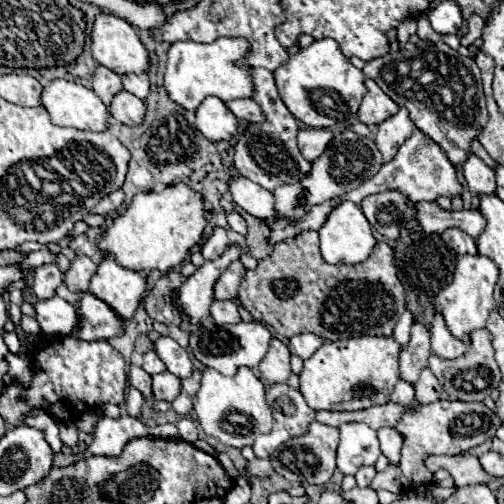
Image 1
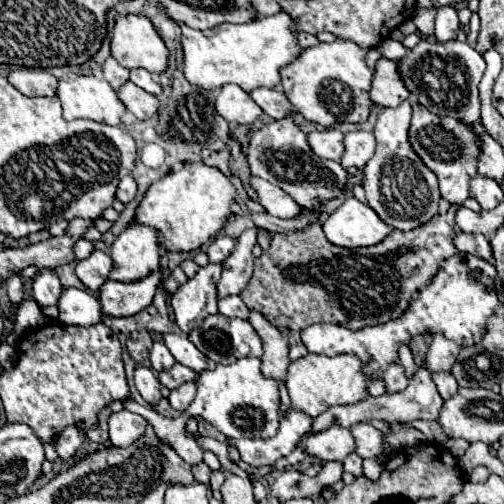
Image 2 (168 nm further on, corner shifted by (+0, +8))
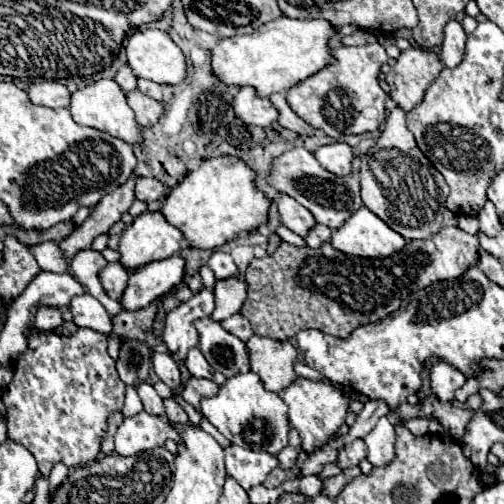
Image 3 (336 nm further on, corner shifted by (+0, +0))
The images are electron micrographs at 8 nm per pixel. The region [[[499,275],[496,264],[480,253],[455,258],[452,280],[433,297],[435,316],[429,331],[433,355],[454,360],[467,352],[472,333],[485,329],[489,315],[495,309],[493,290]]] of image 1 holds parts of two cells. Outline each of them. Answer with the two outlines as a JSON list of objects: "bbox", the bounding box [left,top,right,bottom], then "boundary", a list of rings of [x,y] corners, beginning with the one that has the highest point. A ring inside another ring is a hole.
[{"bbox":[433,253,499,345],"boundary":[[[480,253],[462,255],[455,258],[452,280],[433,297],[433,307],[444,317],[450,334],[466,345],[470,344],[473,332],[485,329],[489,315],[495,309],[493,290],[499,275],[499,268],[490,258]]]},{"bbox":[430,311,468,360],"boundary":[[[435,311],[430,329],[431,350],[433,355],[444,360],[454,360],[462,357],[468,350],[468,345],[450,334],[446,327],[444,317],[439,311]]]}]

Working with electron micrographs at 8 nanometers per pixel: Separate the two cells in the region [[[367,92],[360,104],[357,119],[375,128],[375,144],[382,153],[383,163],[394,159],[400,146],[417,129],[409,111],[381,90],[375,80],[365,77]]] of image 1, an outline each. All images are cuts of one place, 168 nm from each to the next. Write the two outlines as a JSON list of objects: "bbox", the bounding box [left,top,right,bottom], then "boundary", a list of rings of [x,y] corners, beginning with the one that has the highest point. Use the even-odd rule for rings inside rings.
[{"bbox":[357,77,399,128],"boundary":[[[365,77],[367,92],[360,104],[357,119],[366,126],[376,128],[376,125],[384,122],[390,116],[399,112],[399,107],[388,94],[381,90],[375,80]]]},{"bbox":[375,107,416,163],"boundary":[[[399,107],[398,113],[376,125],[375,144],[382,153],[383,163],[394,159],[400,146],[412,136],[416,129],[405,107]]]}]

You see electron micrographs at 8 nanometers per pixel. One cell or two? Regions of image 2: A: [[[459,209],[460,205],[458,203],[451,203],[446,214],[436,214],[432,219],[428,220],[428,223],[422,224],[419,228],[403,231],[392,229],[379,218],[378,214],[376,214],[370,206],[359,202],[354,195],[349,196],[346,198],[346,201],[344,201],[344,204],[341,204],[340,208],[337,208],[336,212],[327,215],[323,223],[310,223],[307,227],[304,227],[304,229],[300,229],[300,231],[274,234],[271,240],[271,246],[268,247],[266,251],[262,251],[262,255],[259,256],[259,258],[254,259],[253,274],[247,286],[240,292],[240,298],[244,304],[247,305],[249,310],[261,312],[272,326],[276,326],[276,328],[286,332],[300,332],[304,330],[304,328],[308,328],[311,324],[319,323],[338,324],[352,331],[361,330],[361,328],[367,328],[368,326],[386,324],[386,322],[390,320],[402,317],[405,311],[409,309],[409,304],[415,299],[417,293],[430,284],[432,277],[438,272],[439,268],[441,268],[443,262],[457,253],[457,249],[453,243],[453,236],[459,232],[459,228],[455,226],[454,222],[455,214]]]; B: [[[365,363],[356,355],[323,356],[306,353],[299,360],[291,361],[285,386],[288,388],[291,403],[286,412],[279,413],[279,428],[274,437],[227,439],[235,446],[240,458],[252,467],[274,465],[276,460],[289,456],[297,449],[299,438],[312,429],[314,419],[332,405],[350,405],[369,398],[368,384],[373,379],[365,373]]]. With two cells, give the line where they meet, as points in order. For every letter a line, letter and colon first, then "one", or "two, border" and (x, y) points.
A: two, border (321, 223), (322, 231), (330, 242), (349, 248), (372, 245), (392, 231)
B: two, border (290, 405), (300, 409), (313, 419)

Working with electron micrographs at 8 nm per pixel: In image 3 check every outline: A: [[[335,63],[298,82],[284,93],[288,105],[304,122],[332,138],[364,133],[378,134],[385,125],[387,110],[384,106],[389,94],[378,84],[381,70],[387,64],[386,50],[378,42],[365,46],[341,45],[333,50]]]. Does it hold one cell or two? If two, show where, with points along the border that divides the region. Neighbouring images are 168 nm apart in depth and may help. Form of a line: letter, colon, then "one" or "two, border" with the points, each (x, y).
A: one

